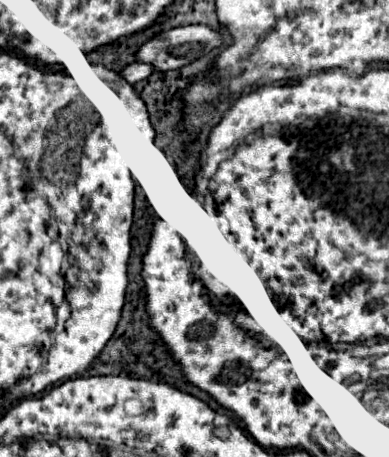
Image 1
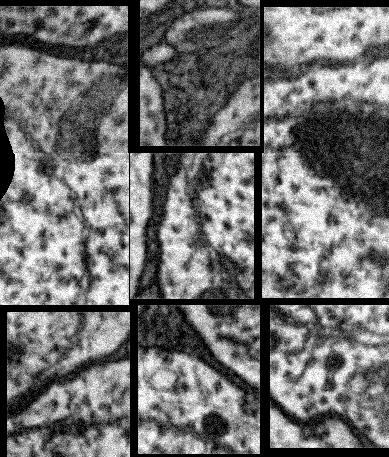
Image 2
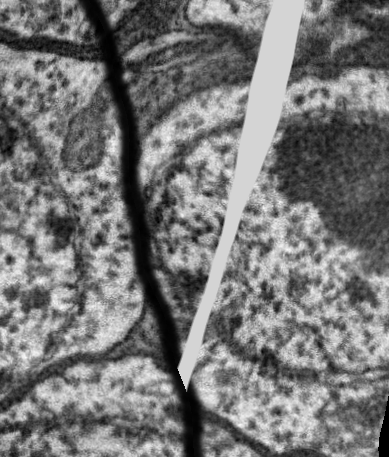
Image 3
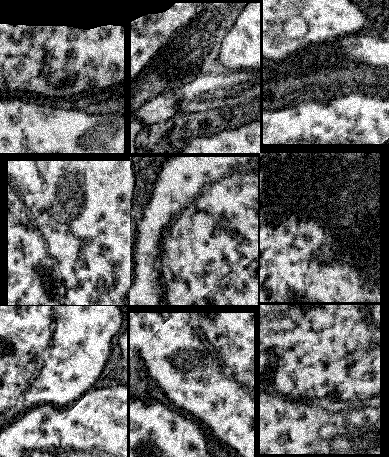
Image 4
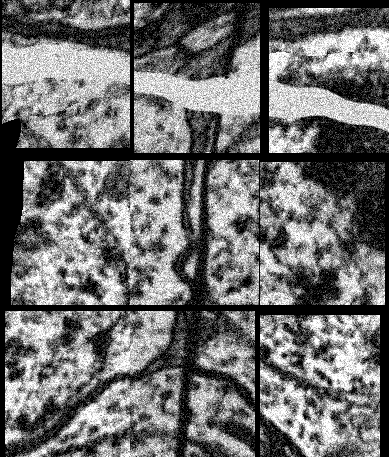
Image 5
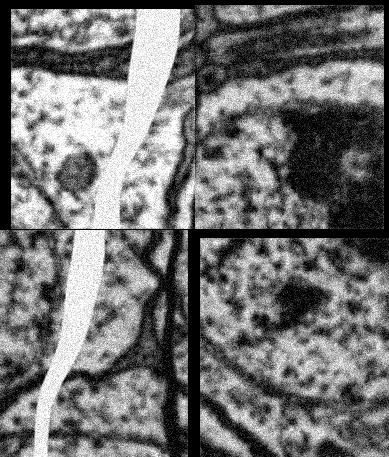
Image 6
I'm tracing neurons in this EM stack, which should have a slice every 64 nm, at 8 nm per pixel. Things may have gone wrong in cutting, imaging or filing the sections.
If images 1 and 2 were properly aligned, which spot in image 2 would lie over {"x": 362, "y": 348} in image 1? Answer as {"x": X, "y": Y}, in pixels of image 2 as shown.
{"x": 379, "y": 326}

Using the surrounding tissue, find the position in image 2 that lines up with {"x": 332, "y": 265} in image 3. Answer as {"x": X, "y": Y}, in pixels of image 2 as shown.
{"x": 354, "y": 236}

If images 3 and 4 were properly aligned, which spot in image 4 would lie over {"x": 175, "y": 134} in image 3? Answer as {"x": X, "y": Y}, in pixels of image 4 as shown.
{"x": 200, "y": 177}

